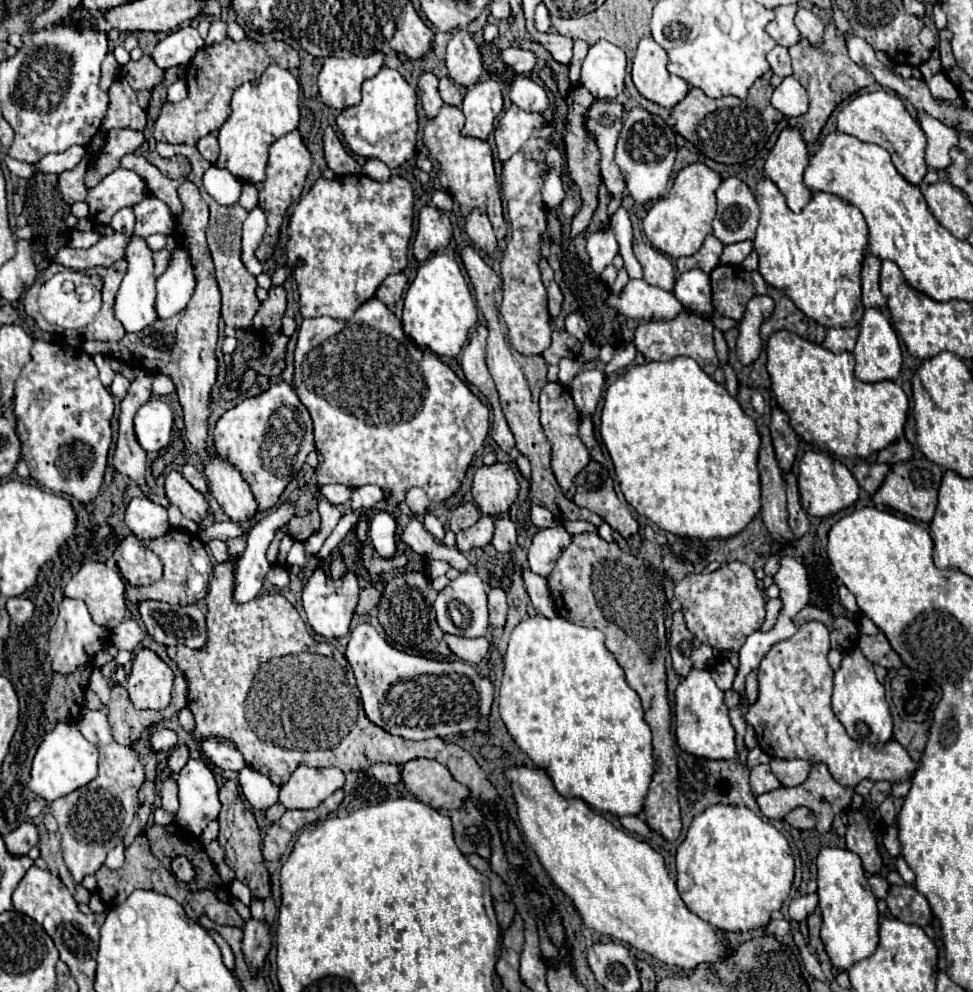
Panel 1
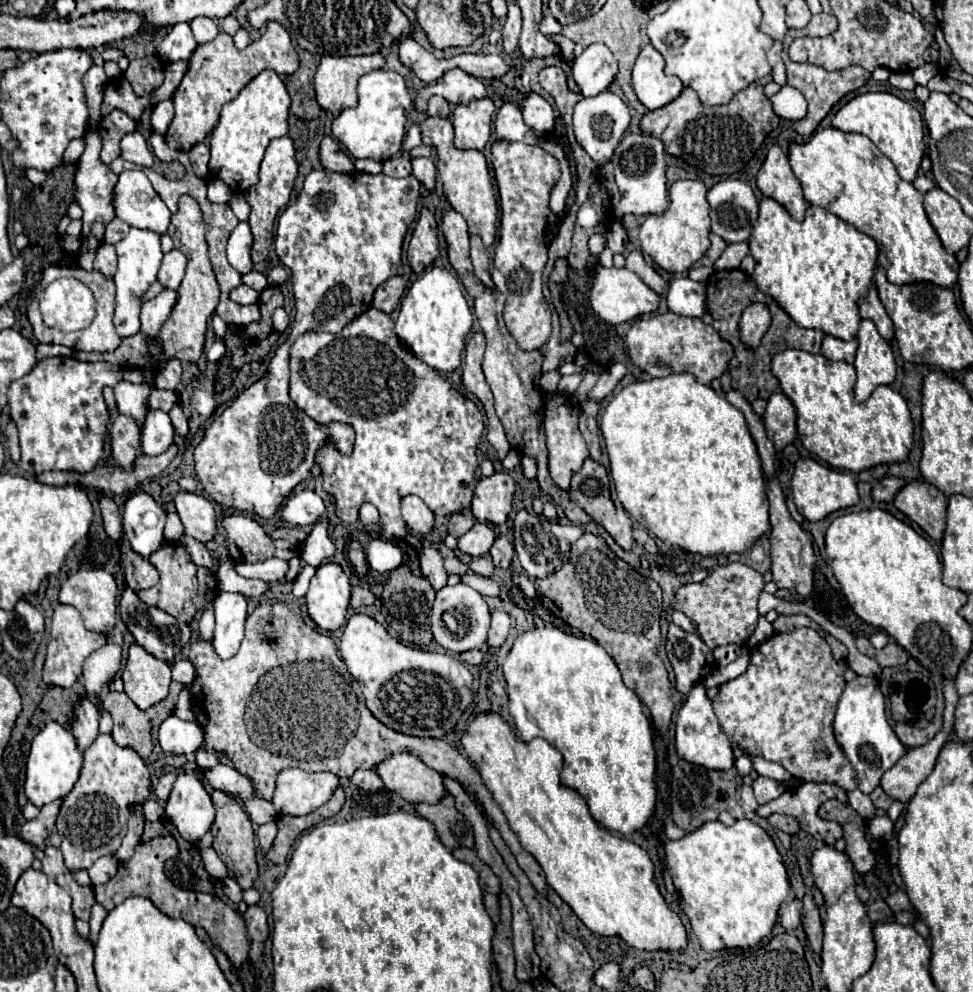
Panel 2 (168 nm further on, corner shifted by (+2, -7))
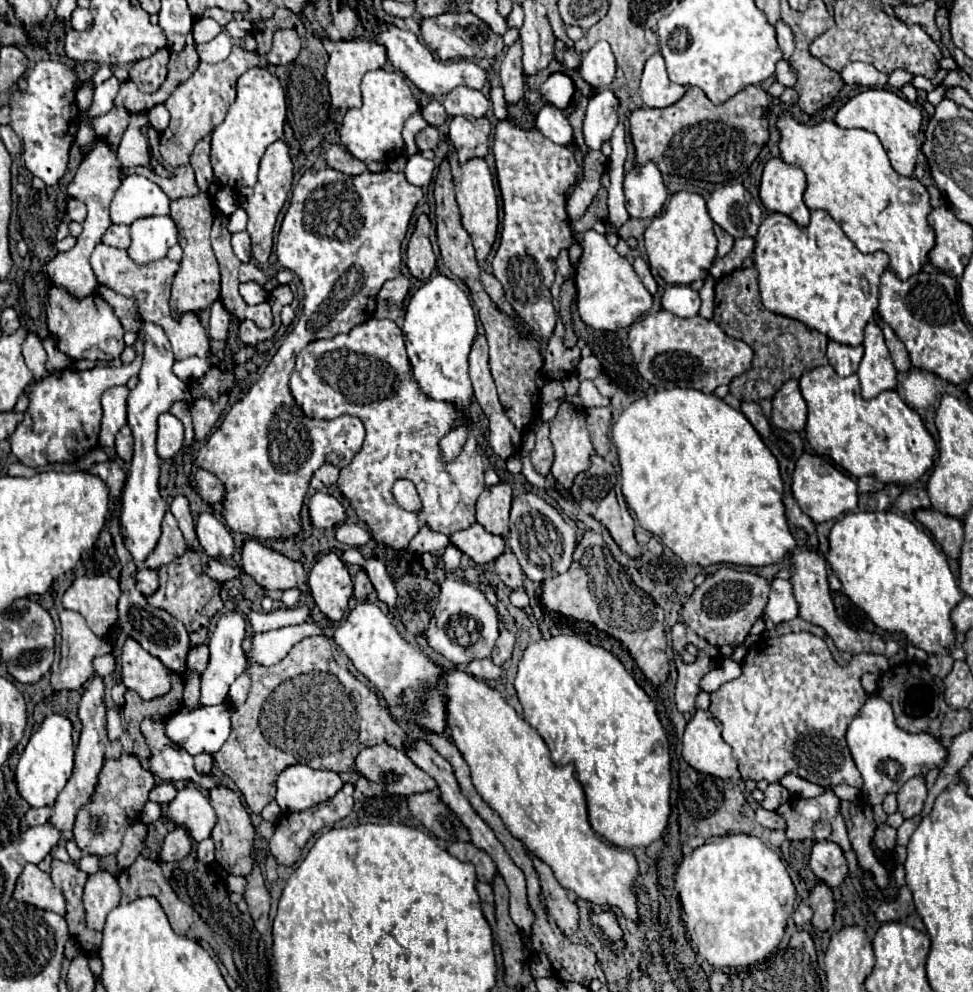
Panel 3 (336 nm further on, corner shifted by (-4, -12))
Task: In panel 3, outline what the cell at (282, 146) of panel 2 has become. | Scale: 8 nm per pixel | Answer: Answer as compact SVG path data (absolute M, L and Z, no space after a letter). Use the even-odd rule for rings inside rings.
M274 142L270 144L270 148L266 150L262 162L260 162L260 172L258 172L258 184L252 188L242 188L238 192L238 200L240 206L246 210L246 214L250 214L250 238L252 238L252 258L260 264L266 264L272 252L272 234L274 234L274 224L276 218L284 206L284 202L288 200L288 192L292 188L292 180L294 180L294 164L290 160L290 150L286 146L286 142Z

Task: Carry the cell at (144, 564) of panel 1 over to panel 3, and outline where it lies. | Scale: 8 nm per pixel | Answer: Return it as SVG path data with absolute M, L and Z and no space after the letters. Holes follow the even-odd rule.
M140 566L136 572L136 588L144 594L150 596L158 590L158 572L150 570L146 566Z

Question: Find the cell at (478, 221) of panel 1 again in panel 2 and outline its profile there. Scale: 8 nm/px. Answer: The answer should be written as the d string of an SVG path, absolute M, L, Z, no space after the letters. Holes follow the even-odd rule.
M470 237L470 259L472 259L472 265L474 265L474 273L476 277L490 289L494 289L494 283L492 283L492 277L488 273L488 257L486 257L486 249L480 241L480 237Z

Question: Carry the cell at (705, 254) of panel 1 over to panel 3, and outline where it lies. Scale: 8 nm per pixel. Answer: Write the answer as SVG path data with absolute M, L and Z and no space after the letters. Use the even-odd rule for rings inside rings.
M718 226L714 230L716 230L716 238L718 238L718 258L724 258L732 250L734 238L726 232L722 232L722 228L718 228Z

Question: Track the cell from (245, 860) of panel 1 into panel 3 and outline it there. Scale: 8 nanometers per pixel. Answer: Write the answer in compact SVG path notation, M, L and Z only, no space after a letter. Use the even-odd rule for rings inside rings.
M214 788L210 790L210 804L214 806L216 814L218 814L218 824L214 828L214 838L220 838L222 842L222 852L226 852L226 864L228 864L228 872L236 874L236 876L250 876L254 860L252 860L252 848L254 848L254 826L252 820L246 812L246 808L242 806L240 796L236 796L230 788Z

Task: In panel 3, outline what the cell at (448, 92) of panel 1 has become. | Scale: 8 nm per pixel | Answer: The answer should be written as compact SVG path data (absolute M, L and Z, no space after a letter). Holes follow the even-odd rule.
M430 100L430 102L422 108L422 116L424 116L424 120L426 120L428 124L432 124L432 126L436 126L436 128L444 126L444 122L446 122L446 118L448 118L444 106L442 106L438 100Z

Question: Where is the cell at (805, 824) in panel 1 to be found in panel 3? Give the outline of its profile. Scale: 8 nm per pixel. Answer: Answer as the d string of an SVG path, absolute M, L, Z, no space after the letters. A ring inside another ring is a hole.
M764 808L756 810L756 822L768 830L786 830L786 822L782 820L782 816L778 816L776 812L764 810Z

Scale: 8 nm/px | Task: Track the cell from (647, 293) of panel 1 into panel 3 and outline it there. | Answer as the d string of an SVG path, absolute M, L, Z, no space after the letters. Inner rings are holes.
M588 230L584 234L584 254L576 267L577 308L580 318L596 330L618 330L636 322L652 308L652 294L636 276L632 264L620 258L606 242L606 236Z

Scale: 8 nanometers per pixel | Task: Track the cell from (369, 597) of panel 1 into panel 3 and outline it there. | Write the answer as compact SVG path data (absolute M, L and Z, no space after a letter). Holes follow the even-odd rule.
M358 572L354 576L354 598L356 598L356 602L366 602L372 592L374 592L374 586L372 586L370 578L366 576L366 572Z

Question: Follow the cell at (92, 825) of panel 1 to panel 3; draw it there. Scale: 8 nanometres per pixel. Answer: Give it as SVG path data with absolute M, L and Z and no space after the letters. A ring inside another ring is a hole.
M122 754L120 758L106 758L104 766L98 774L98 784L96 790L90 798L90 802L86 802L74 822L74 842L80 848L82 854L90 854L90 856L108 856L108 854L116 854L122 846L122 838L124 832L128 830L128 826L132 826L144 804L148 802L148 794L154 788L154 776L150 770L146 770L140 760L132 754Z

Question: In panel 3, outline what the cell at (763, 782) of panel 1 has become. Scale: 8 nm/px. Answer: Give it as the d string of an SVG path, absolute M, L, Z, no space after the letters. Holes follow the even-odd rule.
M770 784L764 792L764 800L762 800L762 808L766 810L776 810L780 804L784 804L790 798L788 790L782 788L780 784Z

